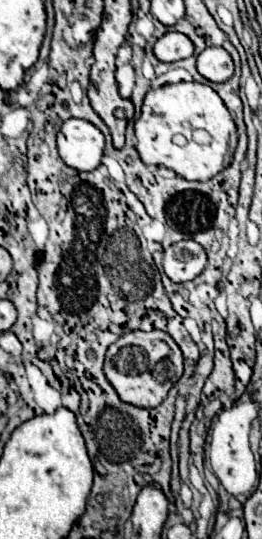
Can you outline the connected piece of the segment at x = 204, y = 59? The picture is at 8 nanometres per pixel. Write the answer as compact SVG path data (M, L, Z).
M208 47L198 55L198 73L212 83L224 83L234 73L232 57L222 47Z

